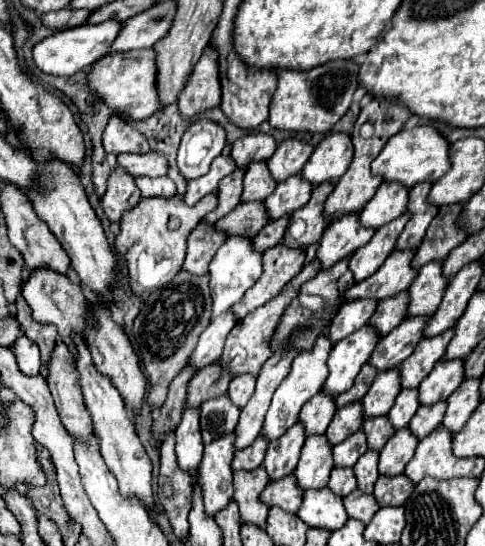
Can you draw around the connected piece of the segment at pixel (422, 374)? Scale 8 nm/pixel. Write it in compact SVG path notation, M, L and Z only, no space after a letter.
M450 328L450 330L442 332L440 336L424 338L418 342L414 352L398 366L402 388L410 388L410 390L418 388L422 378L426 378L426 374L430 374L434 364L444 356L444 350L446 350L452 334L454 334L454 330Z

